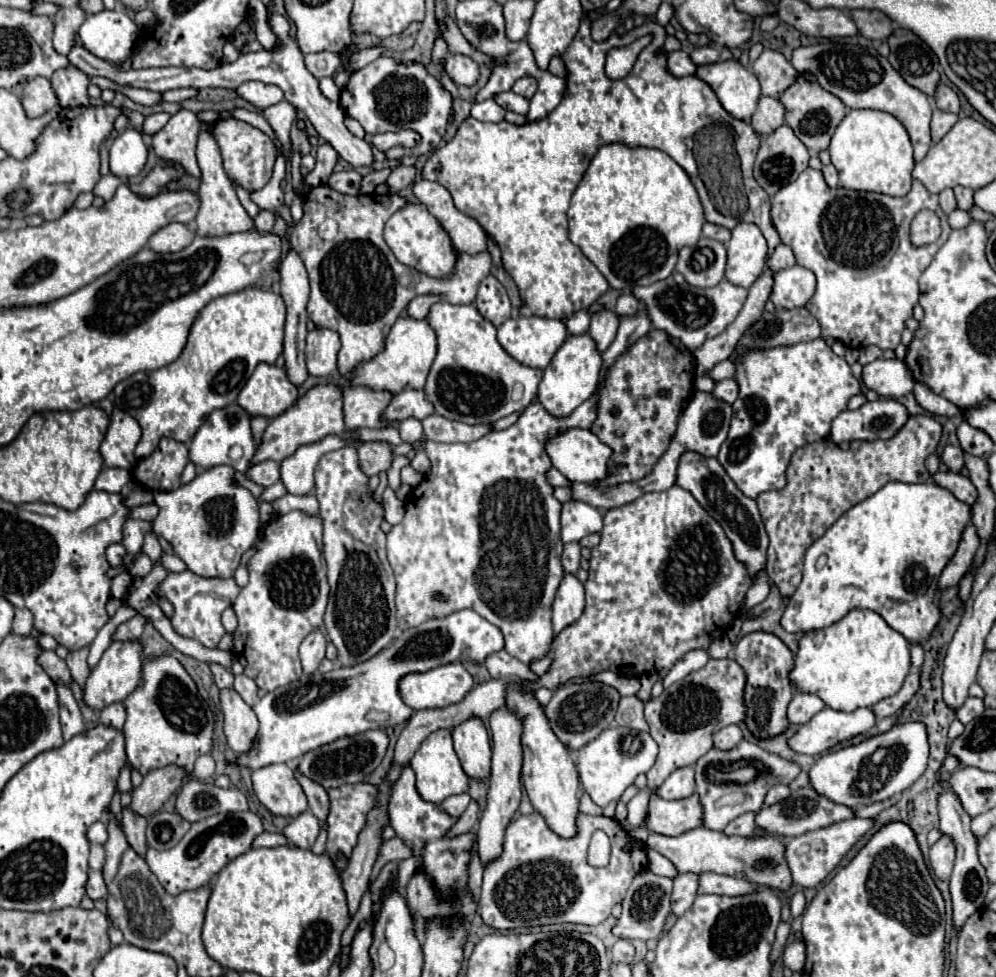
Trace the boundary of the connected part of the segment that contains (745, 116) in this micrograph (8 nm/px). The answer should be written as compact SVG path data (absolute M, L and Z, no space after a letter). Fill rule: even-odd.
M727 60L699 66L695 76L713 88L721 106L733 118L743 122L751 120L761 96L761 88L753 72L743 68L737 60Z

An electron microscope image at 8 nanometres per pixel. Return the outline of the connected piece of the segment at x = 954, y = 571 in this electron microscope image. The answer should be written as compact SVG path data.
M971 524L965 528L961 544L955 552L955 556L949 560L945 570L939 576L939 590L947 590L951 586L957 586L959 580L965 576L967 568L971 566L971 560L979 548L979 536L975 536L975 528Z

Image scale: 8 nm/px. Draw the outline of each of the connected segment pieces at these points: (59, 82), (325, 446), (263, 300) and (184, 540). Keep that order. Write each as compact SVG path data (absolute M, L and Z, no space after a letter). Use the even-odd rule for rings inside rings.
M67 66L63 70L57 70L49 78L49 82L61 108L77 108L89 104L89 94L87 94L89 78L77 68Z
M327 436L327 440L321 440L319 444L307 444L295 452L295 456L281 462L281 480L289 494L307 496L315 488L313 472L319 462L319 458L327 452L333 452L335 448L349 446L351 442L341 440L339 436Z
M249 286L245 290L213 298L197 314L195 322L191 324L187 344L175 362L171 362L159 370L137 372L137 374L129 376L127 380L119 382L113 390L115 408L119 408L121 412L125 410L131 418L135 418L139 422L139 426L143 430L143 436L135 450L135 458L137 460L147 458L157 448L159 438L163 438L163 436L169 436L179 442L187 442L189 438L195 436L195 432L199 430L203 420L207 420L207 416L215 408L223 408L223 406L235 402L243 384L255 370L255 366L259 362L273 364L277 360L277 356L283 352L283 328L285 328L285 302L279 294L275 294L271 290L261 290L261 288Z
M223 466L223 476L195 476L189 484L183 484L177 490L155 492L155 504L159 506L159 514L153 520L153 532L163 536L187 568L199 576L231 576L243 554L259 540L259 502L247 488L237 484L235 468L231 466Z

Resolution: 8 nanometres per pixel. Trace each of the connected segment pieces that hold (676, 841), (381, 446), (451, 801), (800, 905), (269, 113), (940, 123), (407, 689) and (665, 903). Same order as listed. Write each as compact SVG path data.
M705 826L687 830L679 836L665 836L657 832L649 832L647 846L661 852L665 858L669 858L679 874L683 872L717 872L727 874L733 878L745 878L753 884L789 892L793 886L791 870L785 860L785 838L777 834L763 832L759 838L747 838L747 836L725 836L723 832L709 830Z
M363 442L359 452L359 466L367 476L387 472L393 462L393 446L389 442Z
M459 794L459 796L451 796L451 798L447 798L447 800L441 802L439 806L441 806L447 814L451 814L451 816L461 816L461 814L465 812L469 800L471 800L469 794Z
M795 892L791 898L791 916L797 918L803 914L803 910L805 910L805 896L803 892Z
M281 100L273 106L267 106L261 110L261 114L267 118L271 128L277 134L277 140L281 142L281 152L285 158L291 158L291 152L285 148L289 144L289 130L291 124L295 122L295 106L287 104L287 100Z
M937 108L933 110L933 120L931 120L931 138L933 142L939 142L949 130L951 126L959 120L957 114L951 114L951 112L939 112Z
M451 662L427 672L405 674L399 680L399 694L411 710L419 712L457 704L473 686L475 680L463 664Z
M649 870L639 872L635 880L631 882L629 890L623 899L623 914L617 920L617 926L613 928L613 934L617 938L627 938L627 940L653 940L663 934L663 926L667 918L673 914L671 912L671 890L673 890L673 880L657 876Z

